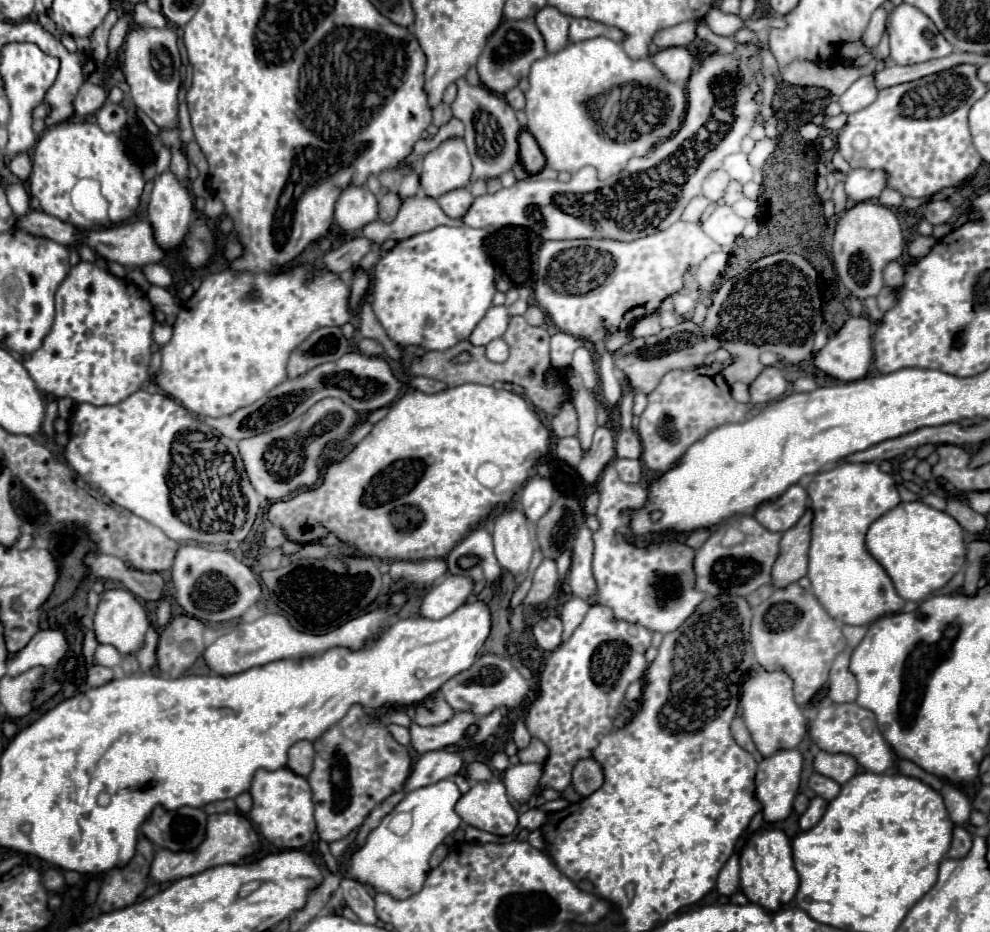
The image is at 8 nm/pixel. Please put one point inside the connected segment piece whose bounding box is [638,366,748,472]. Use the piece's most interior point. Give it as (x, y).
(687, 404)

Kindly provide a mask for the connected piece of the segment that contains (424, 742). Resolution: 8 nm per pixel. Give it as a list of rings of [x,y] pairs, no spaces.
[[[456,712],[448,722],[438,726],[410,726],[412,734],[412,746],[418,750],[418,754],[426,754],[430,750],[438,750],[444,746],[454,746],[462,742],[468,736],[468,728],[476,724],[476,714],[468,712]]]

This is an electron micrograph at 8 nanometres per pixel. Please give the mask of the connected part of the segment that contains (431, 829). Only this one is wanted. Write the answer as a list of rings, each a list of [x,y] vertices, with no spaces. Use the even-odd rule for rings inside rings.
[[[440,780],[436,784],[408,792],[406,798],[392,810],[392,814],[388,814],[380,822],[380,826],[370,832],[364,846],[352,854],[350,860],[352,878],[370,884],[378,892],[386,892],[394,898],[408,898],[416,894],[430,872],[428,866],[430,854],[438,844],[442,844],[442,840],[448,834],[452,834],[462,824],[462,818],[454,810],[458,800],[460,800],[460,790],[454,784],[454,780]],[[400,812],[408,812],[412,816],[412,826],[404,836],[398,836],[388,828],[390,820]]]

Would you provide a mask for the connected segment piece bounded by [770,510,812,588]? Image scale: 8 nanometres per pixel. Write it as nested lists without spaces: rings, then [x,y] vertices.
[[[808,510],[796,526],[786,530],[780,540],[780,556],[772,568],[772,586],[784,588],[806,576],[808,550],[810,550],[810,524],[812,512]]]

